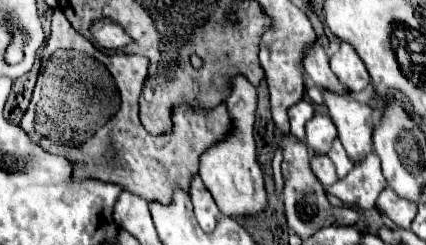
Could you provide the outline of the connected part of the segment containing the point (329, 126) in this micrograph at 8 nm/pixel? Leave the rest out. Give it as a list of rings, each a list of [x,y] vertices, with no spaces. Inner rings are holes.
[[[314,115],[306,123],[306,145],[310,149],[310,155],[328,155],[332,141],[336,137],[336,125],[324,117],[324,115]]]

